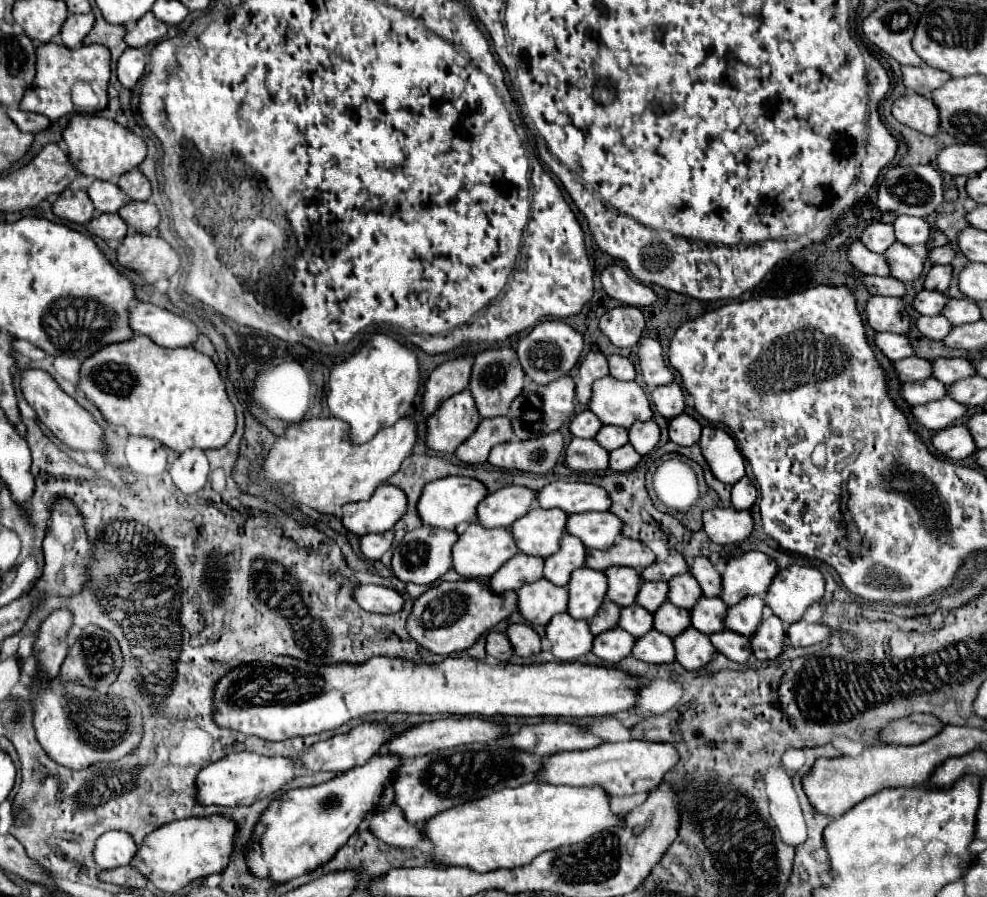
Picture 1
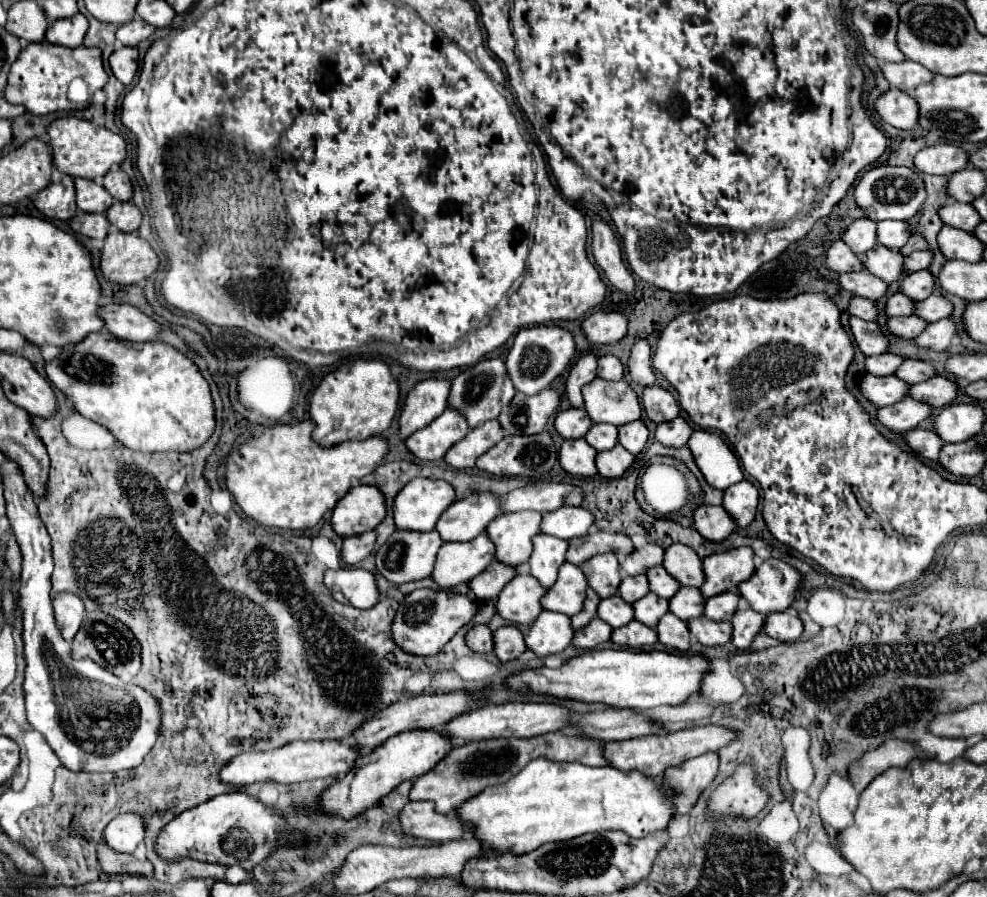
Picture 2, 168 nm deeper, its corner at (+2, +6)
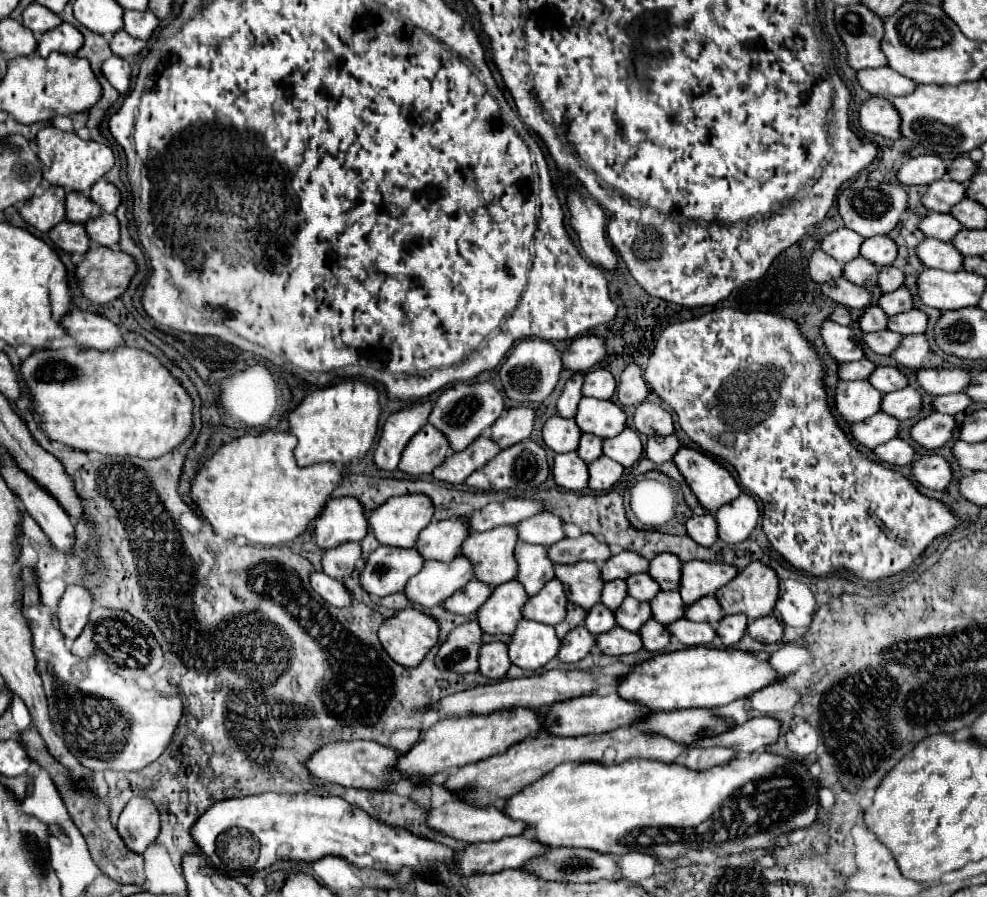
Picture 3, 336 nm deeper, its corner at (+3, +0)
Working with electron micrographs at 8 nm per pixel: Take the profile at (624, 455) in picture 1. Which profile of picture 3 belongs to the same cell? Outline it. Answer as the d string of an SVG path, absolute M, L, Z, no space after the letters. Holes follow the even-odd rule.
M602 455L596 461L592 461L588 465L588 469L590 469L590 483L588 483L588 487L594 489L594 491L608 491L608 489L612 489L620 481L620 477L624 473L624 467L620 463L616 463L616 461L608 459L606 455Z

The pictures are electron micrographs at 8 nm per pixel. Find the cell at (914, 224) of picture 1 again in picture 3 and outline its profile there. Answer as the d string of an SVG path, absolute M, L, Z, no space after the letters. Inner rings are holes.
M880 235L880 237L870 237L862 243L862 249L860 249L860 255L874 261L876 265L884 267L884 265L890 265L896 255L898 255L898 245L892 237L888 235Z

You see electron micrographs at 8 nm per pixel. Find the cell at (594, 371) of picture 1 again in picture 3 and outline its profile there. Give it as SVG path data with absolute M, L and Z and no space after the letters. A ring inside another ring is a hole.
M574 373L566 381L566 385L562 389L562 395L556 403L558 415L562 415L562 417L574 417L576 415L578 401L582 399L582 383L584 383L584 373Z

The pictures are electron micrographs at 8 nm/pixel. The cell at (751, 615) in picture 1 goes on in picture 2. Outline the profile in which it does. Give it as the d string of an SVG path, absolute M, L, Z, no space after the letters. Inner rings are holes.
M725 591L717 597L709 597L705 601L703 615L711 621L731 621L737 601L739 601L739 593L733 593L733 591Z

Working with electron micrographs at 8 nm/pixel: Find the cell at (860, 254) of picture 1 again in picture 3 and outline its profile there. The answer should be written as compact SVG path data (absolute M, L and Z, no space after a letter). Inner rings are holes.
M816 249L810 257L810 277L816 281L816 283L826 283L830 279L838 279L842 277L842 269L844 265L838 263L836 259L832 259L830 255L826 255L822 249Z

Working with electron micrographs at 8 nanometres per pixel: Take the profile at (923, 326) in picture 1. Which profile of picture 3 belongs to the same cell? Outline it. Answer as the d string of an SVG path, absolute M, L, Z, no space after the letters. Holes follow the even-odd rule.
M876 331L876 333L866 333L862 339L864 343L878 355L890 355L902 341L904 335L894 333L894 331Z

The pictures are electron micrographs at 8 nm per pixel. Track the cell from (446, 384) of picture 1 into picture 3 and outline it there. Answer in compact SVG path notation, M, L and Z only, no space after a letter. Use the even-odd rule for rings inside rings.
M412 403L388 417L382 429L378 449L374 451L374 461L380 469L396 469L400 455L408 441L428 423L432 413L432 403Z

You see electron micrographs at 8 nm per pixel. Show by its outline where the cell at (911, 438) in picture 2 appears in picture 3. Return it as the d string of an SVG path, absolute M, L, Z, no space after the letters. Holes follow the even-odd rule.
M894 437L888 443L878 445L874 451L878 459L888 465L910 465L916 461L916 449L900 437Z

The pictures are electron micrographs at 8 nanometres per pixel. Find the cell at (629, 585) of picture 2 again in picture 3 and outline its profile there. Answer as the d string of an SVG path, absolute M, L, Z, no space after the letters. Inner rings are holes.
M618 579L618 581L610 581L604 585L604 595L602 595L602 603L616 611L620 607L620 603L628 597L628 587L626 587L626 581Z

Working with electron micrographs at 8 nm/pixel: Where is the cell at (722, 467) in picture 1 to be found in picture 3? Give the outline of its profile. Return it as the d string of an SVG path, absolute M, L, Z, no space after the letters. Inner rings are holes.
M680 447L674 455L674 463L678 465L702 507L706 507L710 513L716 513L722 505L734 501L740 495L740 487L732 473L714 457L698 449Z

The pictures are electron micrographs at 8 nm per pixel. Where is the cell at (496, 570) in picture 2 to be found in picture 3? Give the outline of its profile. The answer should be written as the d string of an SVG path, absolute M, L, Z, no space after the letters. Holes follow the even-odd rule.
M472 579L466 587L456 591L452 597L444 601L444 607L458 615L468 615L478 611L486 599L492 595L492 587L488 583L482 583L478 579Z

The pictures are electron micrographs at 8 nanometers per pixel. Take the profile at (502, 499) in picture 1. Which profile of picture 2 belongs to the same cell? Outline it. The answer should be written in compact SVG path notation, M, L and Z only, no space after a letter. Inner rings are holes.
M491 493L469 495L461 499L439 517L435 529L445 543L471 541L485 531L489 521L501 513L501 499Z

